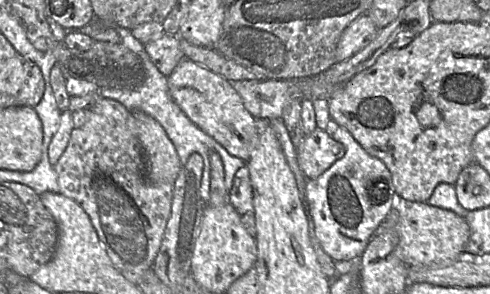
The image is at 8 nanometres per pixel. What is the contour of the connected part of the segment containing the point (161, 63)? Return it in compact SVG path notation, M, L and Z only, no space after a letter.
M163 33L144 44L144 49L158 70L168 77L185 58L178 35Z

